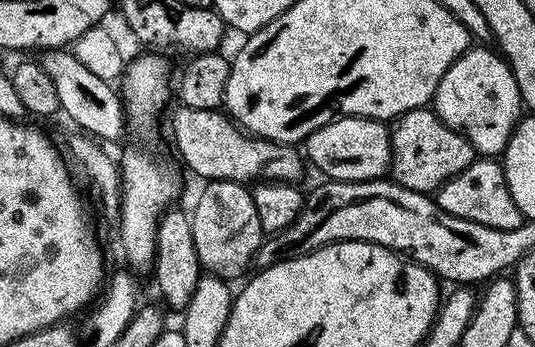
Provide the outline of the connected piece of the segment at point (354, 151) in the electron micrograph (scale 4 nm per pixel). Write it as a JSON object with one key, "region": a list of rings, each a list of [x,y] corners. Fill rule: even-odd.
{"region":[[[341,116],[313,131],[303,142],[306,159],[329,180],[365,181],[382,179],[392,167],[390,127],[365,116]]]}

